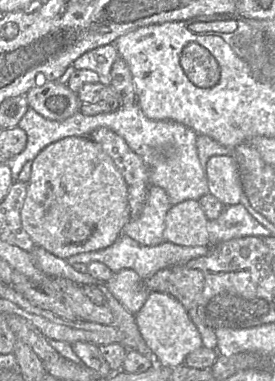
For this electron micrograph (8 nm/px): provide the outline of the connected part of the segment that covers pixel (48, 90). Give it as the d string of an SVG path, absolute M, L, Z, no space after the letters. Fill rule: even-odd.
M48 82L25 95L29 108L46 119L62 121L80 111L82 102L67 84Z

